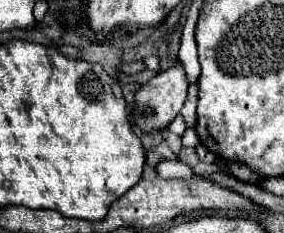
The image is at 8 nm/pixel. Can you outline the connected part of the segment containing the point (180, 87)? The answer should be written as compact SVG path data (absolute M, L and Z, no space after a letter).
M178 60L138 90L132 108L134 122L146 132L166 128L180 114L186 92L188 78Z

